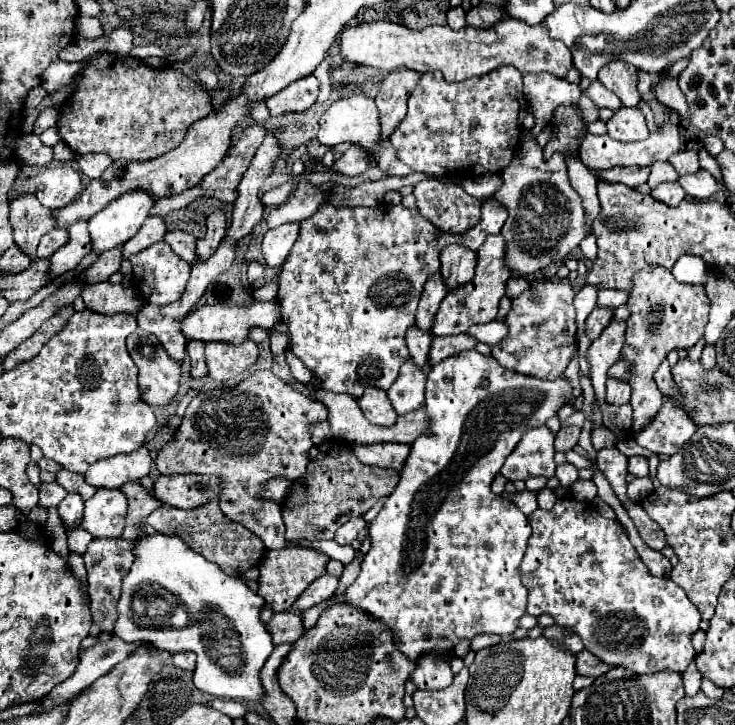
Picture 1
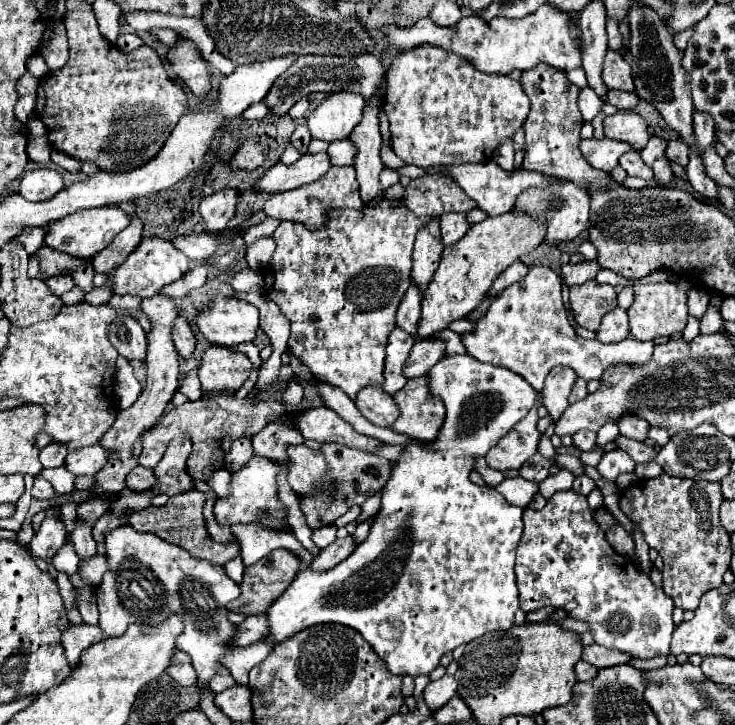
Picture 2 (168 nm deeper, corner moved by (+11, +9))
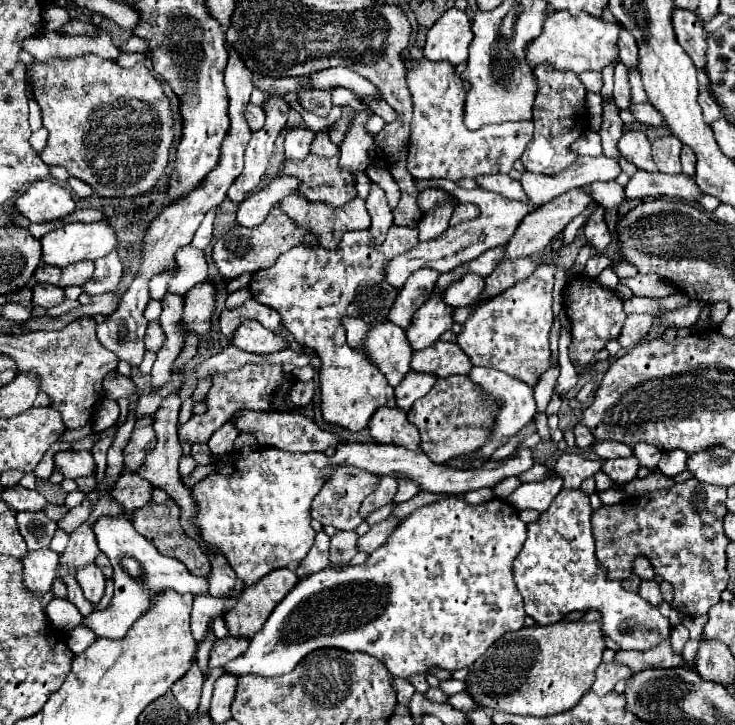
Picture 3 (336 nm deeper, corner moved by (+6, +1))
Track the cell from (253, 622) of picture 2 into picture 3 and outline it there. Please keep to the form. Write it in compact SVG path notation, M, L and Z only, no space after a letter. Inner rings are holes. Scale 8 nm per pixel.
M225 637L225 639L217 639L213 643L211 649L211 657L209 657L209 669L215 667L223 667L229 661L233 661L235 657L239 657L249 645L249 639L241 639L241 637Z

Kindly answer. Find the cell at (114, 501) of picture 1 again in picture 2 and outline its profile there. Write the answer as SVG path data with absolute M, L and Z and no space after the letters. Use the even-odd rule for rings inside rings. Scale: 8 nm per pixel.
M74 521L74 531L70 535L74 549L80 559L88 559L96 555L96 541L92 537L92 525L84 525L84 521Z

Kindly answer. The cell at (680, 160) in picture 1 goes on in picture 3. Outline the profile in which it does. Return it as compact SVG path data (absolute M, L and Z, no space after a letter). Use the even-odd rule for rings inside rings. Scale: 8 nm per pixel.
M683 147L681 151L681 163L683 163L683 173L687 175L695 175L695 153L691 147Z

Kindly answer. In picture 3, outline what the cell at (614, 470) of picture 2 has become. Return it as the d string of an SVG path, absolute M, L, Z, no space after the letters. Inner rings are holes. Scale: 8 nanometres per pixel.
M625 457L625 459L609 459L603 463L601 471L609 475L615 483L629 483L635 479L639 471L639 461L637 457Z

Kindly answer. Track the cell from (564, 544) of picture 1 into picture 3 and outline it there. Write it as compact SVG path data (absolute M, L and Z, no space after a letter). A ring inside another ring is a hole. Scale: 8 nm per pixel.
M561 489L557 497L553 499L551 507L541 513L541 517L535 523L527 524L527 539L523 543L521 553L515 557L513 563L513 577L517 583L517 589L523 595L525 601L525 613L537 621L537 625L553 625L563 621L567 613L579 611L579 609L597 609L601 611L601 625L603 633L617 641L621 649L635 649L635 651L647 651L659 645L663 639L671 633L671 623L665 619L659 609L653 609L645 599L641 599L637 593L629 593L621 587L619 581L609 581L605 571L599 567L595 559L595 539L591 535L591 503L589 497L581 489Z

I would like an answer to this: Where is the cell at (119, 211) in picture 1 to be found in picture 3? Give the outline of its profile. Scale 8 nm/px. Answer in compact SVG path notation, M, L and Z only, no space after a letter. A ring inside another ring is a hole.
M69 223L41 237L43 263L67 267L77 261L95 261L117 245L115 231L105 223Z

